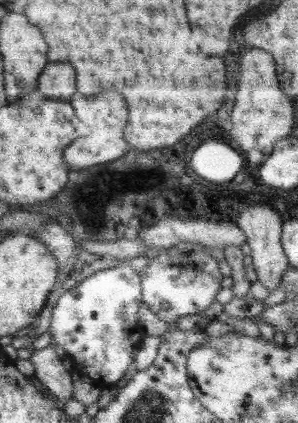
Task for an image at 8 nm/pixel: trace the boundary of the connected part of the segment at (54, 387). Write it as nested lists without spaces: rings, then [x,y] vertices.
[[[51,339],[50,345],[43,350],[32,350],[30,362],[34,365],[33,376],[40,384],[44,385],[46,392],[56,397],[56,401],[65,404],[72,396],[72,387],[74,382],[71,378],[71,372],[68,371],[63,359],[58,357],[54,348],[56,342]]]

